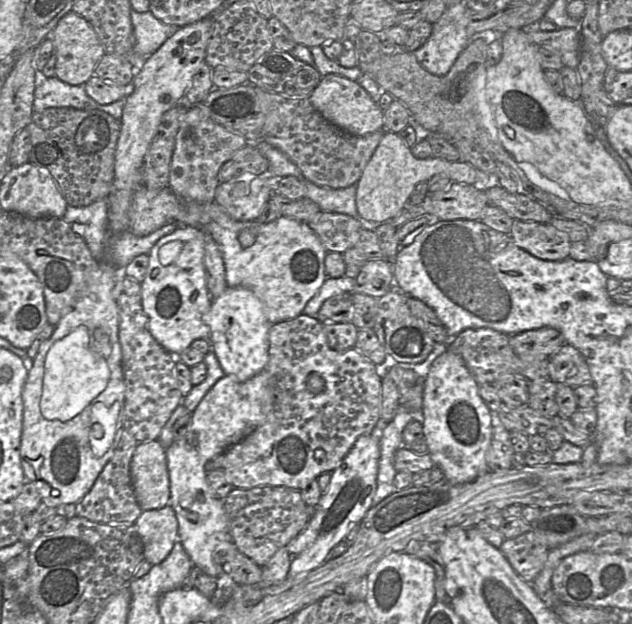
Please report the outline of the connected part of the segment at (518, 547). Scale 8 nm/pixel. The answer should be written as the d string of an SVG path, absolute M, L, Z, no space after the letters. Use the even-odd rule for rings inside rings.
M532 529L515 538L505 539L499 549L515 572L530 584L541 572L550 550Z

